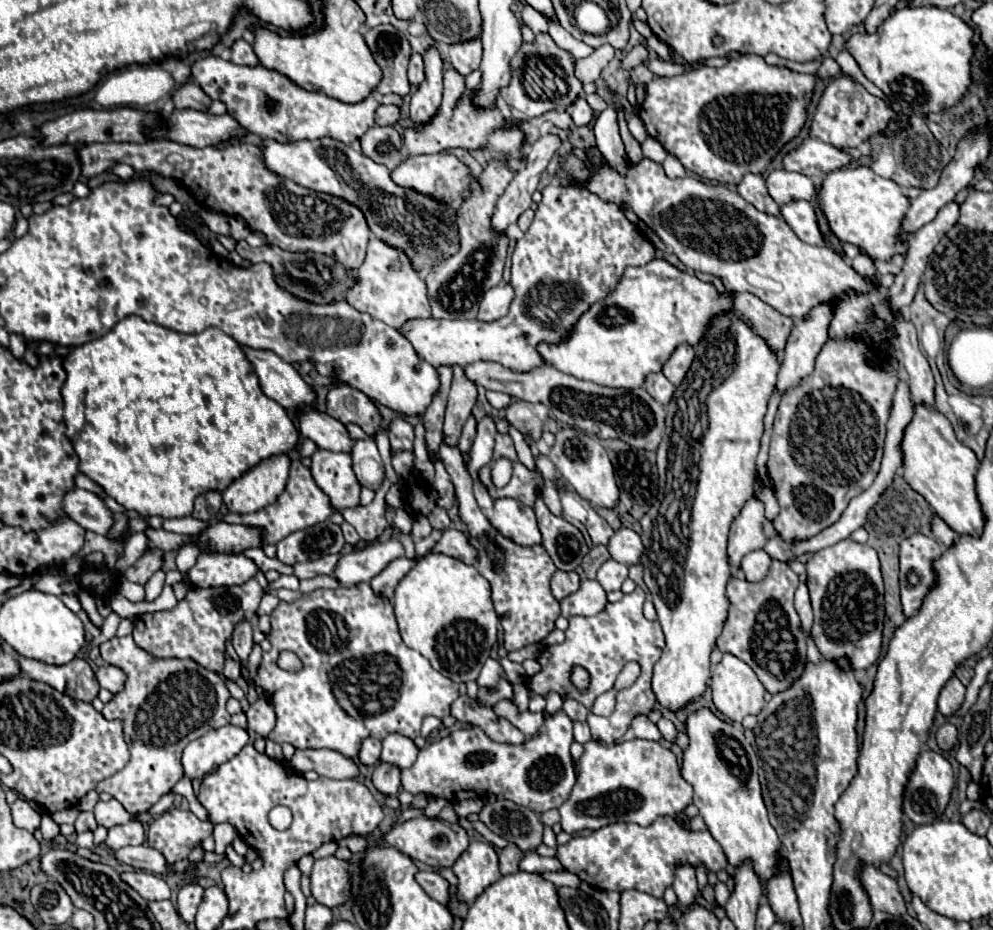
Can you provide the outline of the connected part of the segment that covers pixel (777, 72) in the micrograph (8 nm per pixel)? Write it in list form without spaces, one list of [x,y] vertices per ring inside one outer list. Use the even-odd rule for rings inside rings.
[[[743,54],[737,60],[729,60],[723,68],[703,66],[671,78],[653,78],[647,84],[647,96],[641,104],[639,118],[647,132],[659,140],[669,154],[677,156],[687,170],[707,180],[737,186],[745,174],[761,174],[781,148],[799,136],[817,80],[835,78],[839,74],[841,68],[833,58],[825,58],[817,74],[801,74],[785,66],[767,66],[761,56]]]

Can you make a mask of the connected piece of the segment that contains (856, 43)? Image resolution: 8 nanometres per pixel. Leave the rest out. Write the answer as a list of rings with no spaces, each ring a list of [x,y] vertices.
[[[899,8],[877,28],[875,34],[851,36],[847,50],[859,62],[865,78],[897,102],[901,102],[901,96],[899,90],[895,90],[895,78],[907,76],[921,82],[927,94],[921,110],[929,114],[959,104],[969,90],[971,58],[977,50],[973,36],[975,30],[945,8]]]

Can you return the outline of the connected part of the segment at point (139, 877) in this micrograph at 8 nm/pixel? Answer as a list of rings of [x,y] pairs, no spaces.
[[[121,872],[121,880],[145,900],[167,900],[169,886],[161,876],[151,872]]]

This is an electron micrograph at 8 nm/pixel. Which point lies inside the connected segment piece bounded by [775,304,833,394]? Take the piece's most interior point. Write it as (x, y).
(807, 337)

